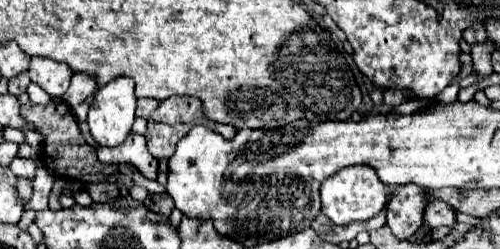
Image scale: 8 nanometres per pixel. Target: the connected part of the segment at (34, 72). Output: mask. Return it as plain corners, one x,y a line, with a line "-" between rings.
32,57
28,75
32,83
40,85
50,97
62,97
70,87
72,71
68,69
66,63
58,63
54,59
44,57

